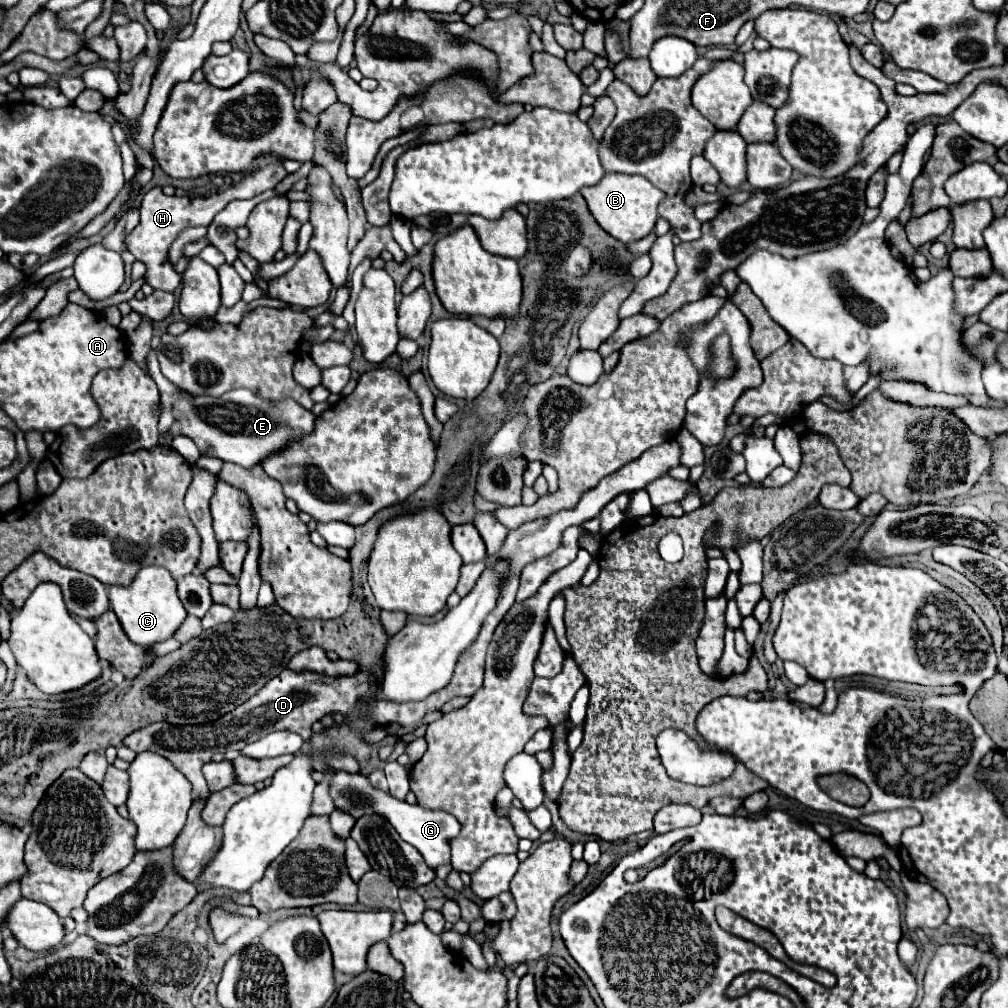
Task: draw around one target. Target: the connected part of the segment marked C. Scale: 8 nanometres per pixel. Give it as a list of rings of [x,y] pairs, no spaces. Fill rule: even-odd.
[[[161,566],[141,568],[129,586],[119,586],[119,584],[109,586],[109,600],[111,600],[111,608],[117,614],[125,634],[129,636],[131,642],[139,646],[151,646],[155,642],[163,642],[171,638],[187,616],[177,596],[175,580]]]

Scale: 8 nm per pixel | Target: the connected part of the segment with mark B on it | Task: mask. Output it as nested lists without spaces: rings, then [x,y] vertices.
[[[605,174],[599,184],[581,188],[581,194],[597,224],[615,240],[625,244],[641,240],[647,234],[651,234],[659,218],[657,204],[663,198],[663,192],[659,192],[659,188],[655,188],[647,178],[627,176],[627,174]]]

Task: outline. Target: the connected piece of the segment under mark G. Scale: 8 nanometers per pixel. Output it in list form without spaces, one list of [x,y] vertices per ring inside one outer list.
[[[345,770],[335,772],[329,782],[329,796],[333,798],[333,804],[337,810],[351,814],[355,820],[359,820],[365,814],[379,814],[381,818],[385,818],[405,842],[409,842],[411,846],[415,846],[421,852],[421,856],[425,858],[429,868],[437,868],[439,864],[447,864],[451,860],[449,844],[461,830],[461,824],[455,820],[455,816],[451,816],[443,810],[425,810],[419,804],[411,806],[405,800],[397,800],[389,792],[375,788],[369,782],[369,778],[363,776],[361,772],[357,772],[357,774],[349,774]]]

